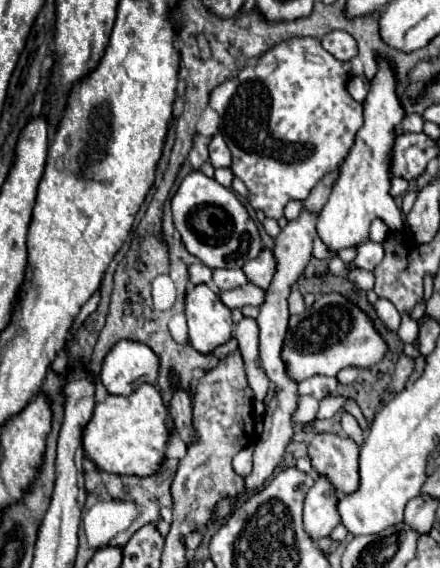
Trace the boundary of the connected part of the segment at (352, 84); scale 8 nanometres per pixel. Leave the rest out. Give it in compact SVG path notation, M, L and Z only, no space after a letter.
M353 77L353 79L349 81L347 89L349 89L351 97L353 97L355 101L359 101L359 103L361 103L361 101L365 99L365 95L367 95L367 87L365 87L365 81L363 81L361 77Z

